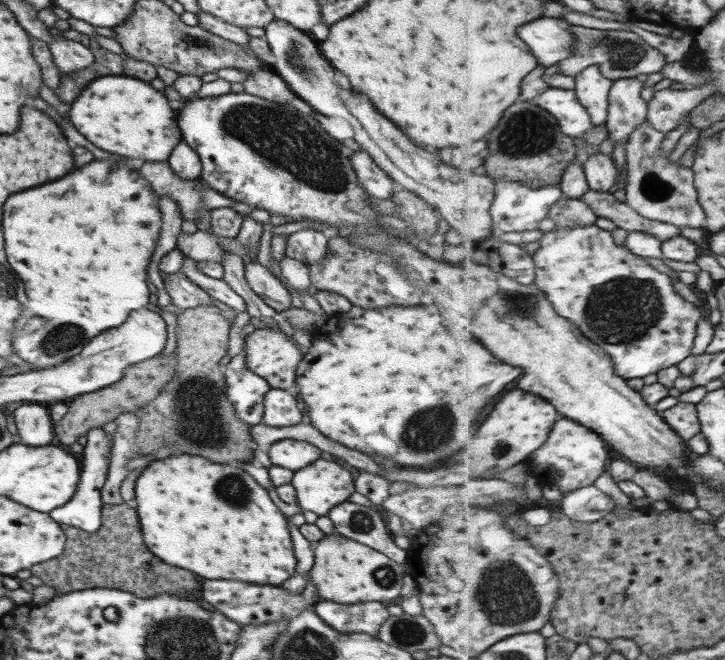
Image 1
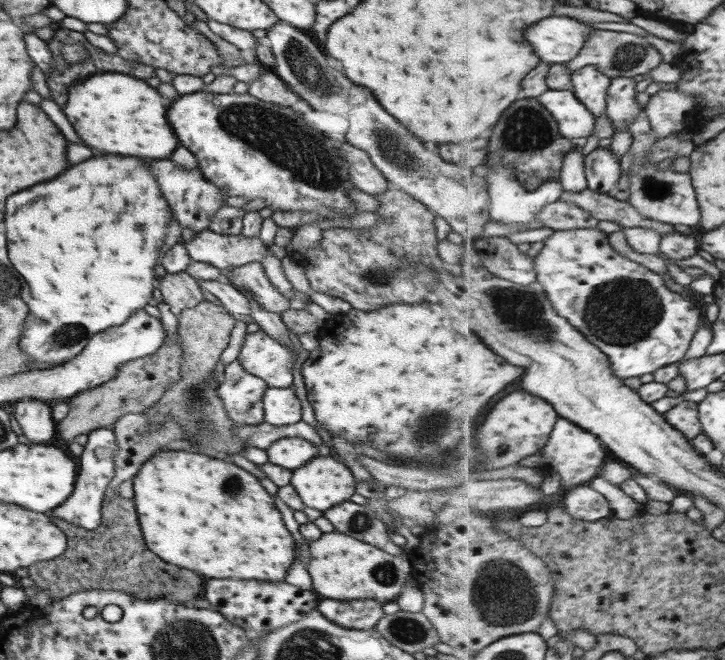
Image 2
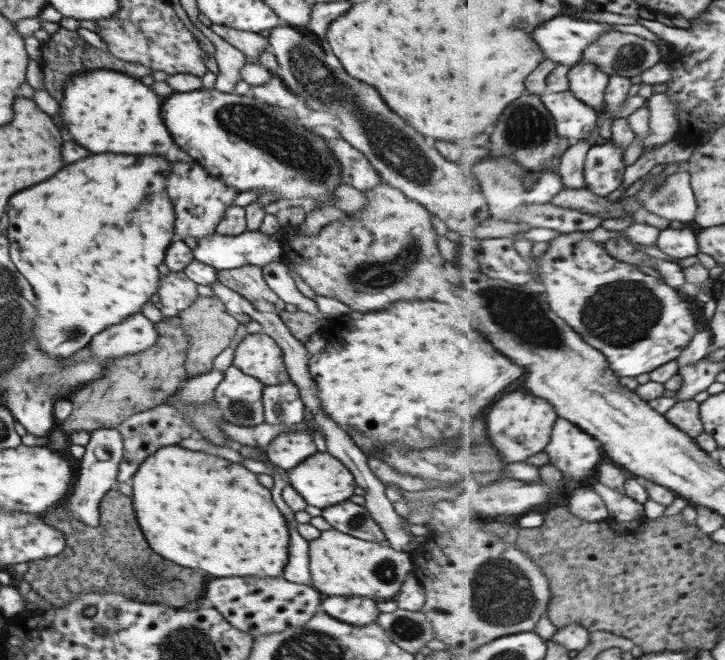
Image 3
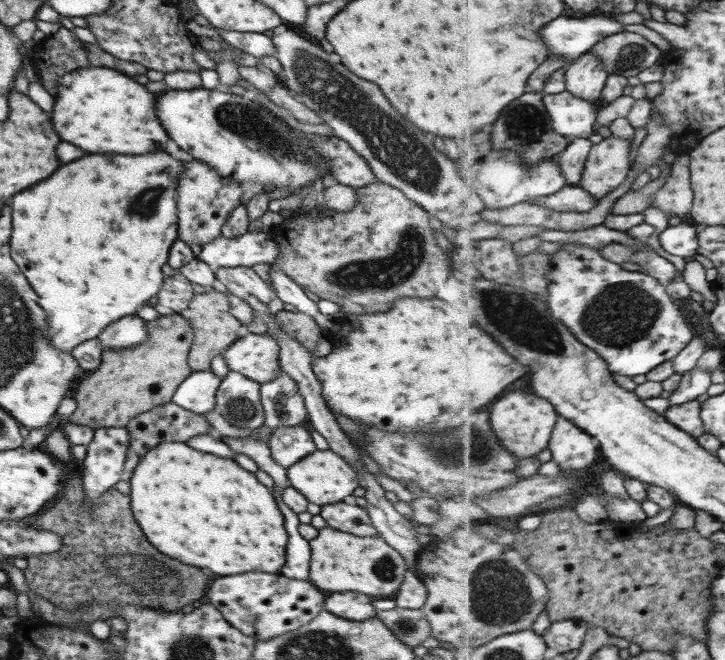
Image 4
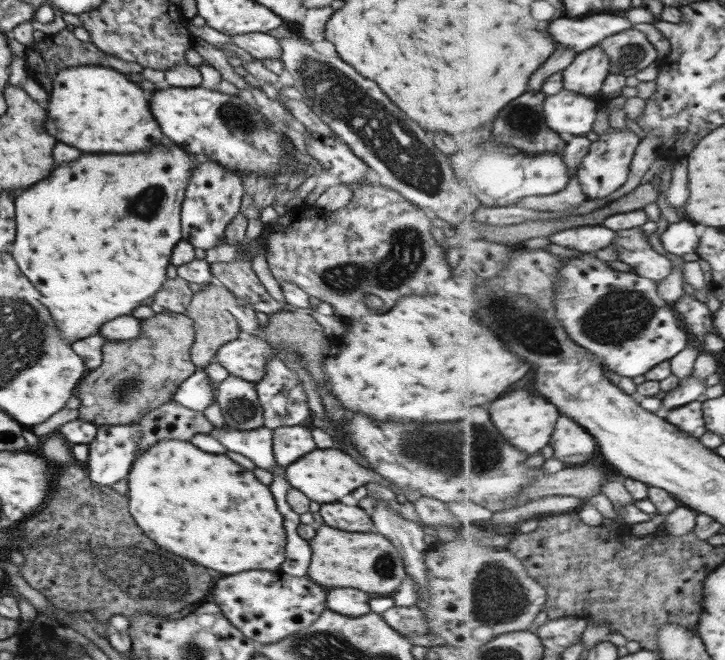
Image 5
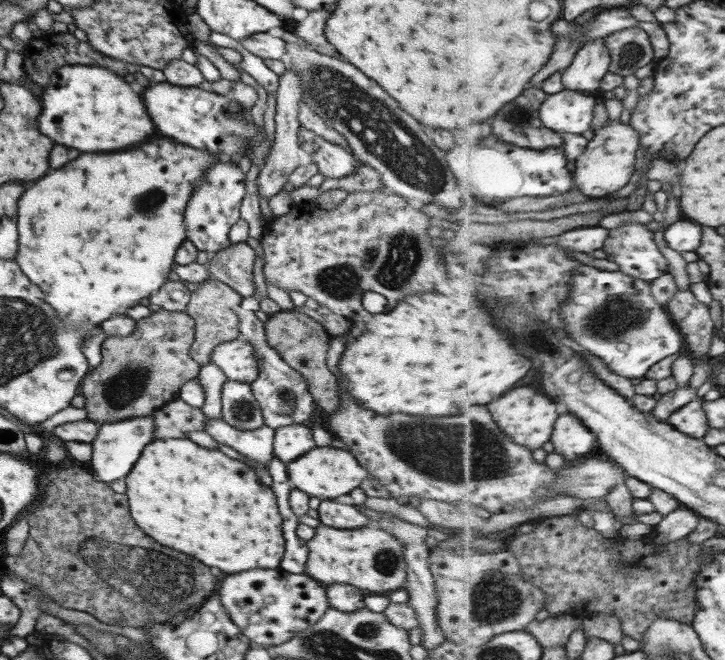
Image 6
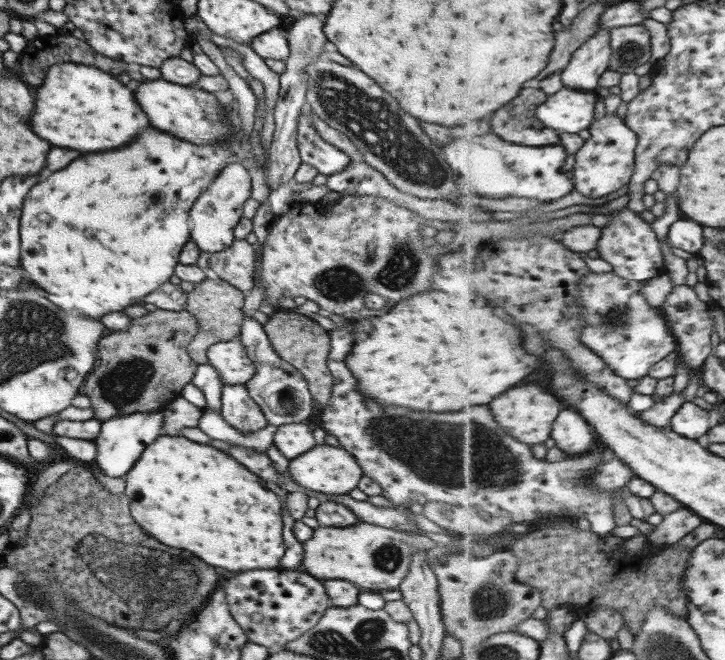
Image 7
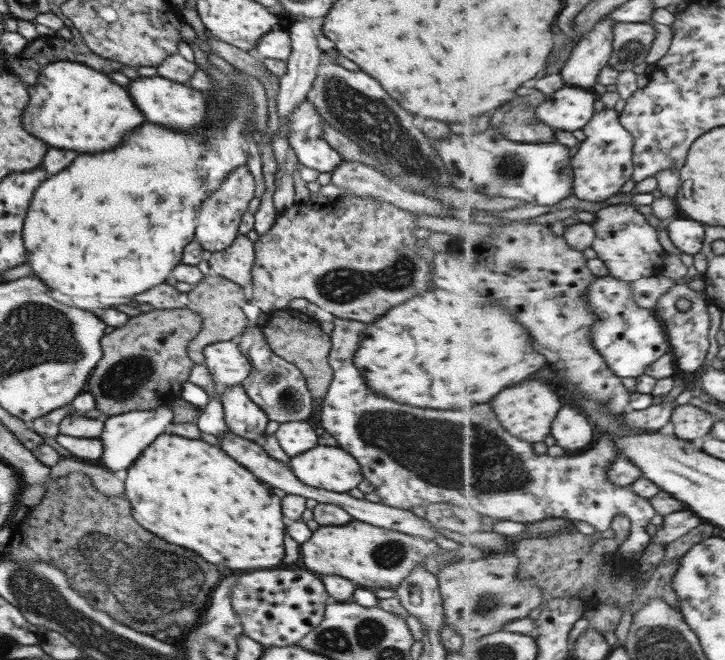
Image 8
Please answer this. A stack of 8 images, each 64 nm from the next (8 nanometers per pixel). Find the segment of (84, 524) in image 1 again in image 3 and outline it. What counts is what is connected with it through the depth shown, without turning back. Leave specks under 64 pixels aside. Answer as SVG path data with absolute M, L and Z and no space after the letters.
M98 428L91 433L85 446L84 456L76 462L76 477L73 490L68 496L67 511L89 527L98 526L99 504L110 489L117 484L119 464L124 454L122 435L116 429Z

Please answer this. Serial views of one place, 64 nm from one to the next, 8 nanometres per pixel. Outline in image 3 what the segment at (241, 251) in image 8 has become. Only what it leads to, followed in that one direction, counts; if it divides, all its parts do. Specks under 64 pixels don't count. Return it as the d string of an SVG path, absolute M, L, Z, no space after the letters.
M246 265L217 272L217 282L241 294L253 305L254 310L280 314L285 310L284 302L262 277L262 267Z

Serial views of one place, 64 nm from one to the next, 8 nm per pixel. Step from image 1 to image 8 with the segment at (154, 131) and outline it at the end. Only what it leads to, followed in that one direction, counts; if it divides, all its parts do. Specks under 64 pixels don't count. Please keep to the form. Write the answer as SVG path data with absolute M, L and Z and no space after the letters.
M66 60L42 68L38 84L30 90L28 108L24 108L26 132L54 148L72 148L74 152L108 150L116 146L126 132L144 122L144 114L134 106L126 88L112 84L102 72Z

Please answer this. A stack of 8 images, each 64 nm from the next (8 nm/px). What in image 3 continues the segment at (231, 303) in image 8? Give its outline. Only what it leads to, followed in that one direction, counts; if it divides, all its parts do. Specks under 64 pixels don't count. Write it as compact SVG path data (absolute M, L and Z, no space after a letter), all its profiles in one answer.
M216 295L212 297L196 297L195 301L186 310L180 311L177 316L181 318L182 326L189 336L190 346L187 350L186 363L184 364L186 380L180 384L181 389L190 378L213 370L216 356L224 349L228 349L240 322L226 310L222 299Z

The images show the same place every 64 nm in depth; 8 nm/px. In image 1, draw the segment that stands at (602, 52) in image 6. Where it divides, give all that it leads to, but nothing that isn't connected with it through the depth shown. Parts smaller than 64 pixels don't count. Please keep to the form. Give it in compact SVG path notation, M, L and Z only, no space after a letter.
M600 65L588 67L577 78L579 99L591 112L596 125L606 125L609 121L611 90L614 86L615 80L608 78Z

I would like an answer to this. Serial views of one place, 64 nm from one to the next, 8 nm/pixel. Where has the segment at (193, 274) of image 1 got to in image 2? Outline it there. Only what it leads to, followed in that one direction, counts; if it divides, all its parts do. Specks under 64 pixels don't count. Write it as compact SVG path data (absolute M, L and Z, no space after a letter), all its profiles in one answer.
M223 279L197 280L197 282L201 288L214 294L227 310L227 313L231 314L237 321L254 322L254 312L251 309L249 298L236 287L225 282Z

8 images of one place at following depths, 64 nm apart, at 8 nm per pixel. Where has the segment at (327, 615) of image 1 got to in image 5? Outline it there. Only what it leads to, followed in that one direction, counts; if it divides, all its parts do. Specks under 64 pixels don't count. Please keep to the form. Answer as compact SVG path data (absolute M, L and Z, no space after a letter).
M331 588L327 590L327 608L338 614L357 617L371 612L371 597L357 588Z

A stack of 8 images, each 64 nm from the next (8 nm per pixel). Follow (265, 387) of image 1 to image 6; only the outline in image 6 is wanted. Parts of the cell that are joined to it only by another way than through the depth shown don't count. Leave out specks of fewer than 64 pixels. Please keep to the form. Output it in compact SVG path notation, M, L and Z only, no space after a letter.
M227 381L221 391L222 419L237 430L257 430L265 426L263 414L252 395L252 386L243 381Z

